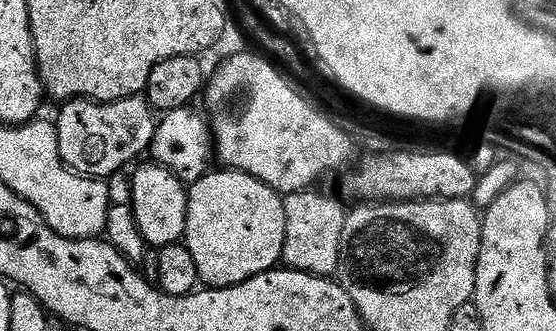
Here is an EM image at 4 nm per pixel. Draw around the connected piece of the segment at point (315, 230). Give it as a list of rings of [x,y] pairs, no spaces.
[[[318,189],[298,191],[285,196],[286,236],[282,250],[282,263],[289,270],[309,275],[334,277],[338,274],[338,258],[342,238],[346,236],[347,208],[342,208],[330,195],[321,195]]]

